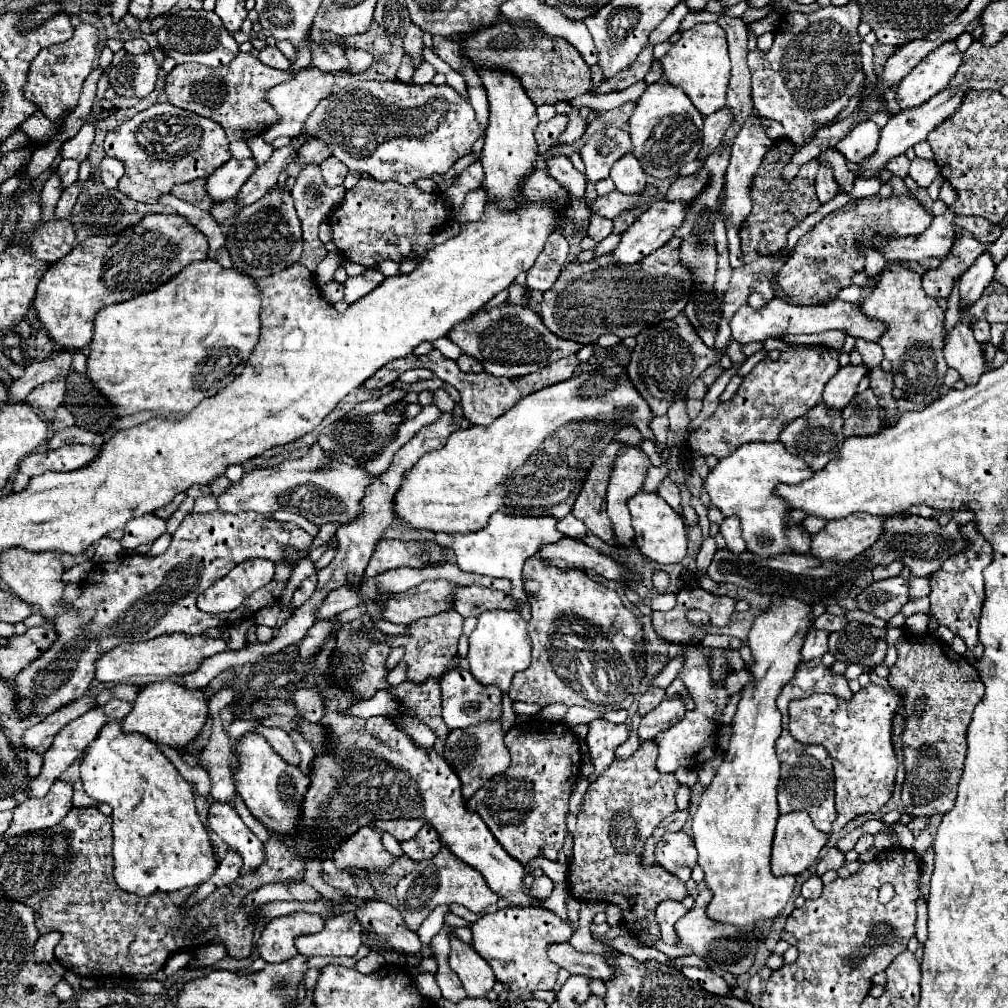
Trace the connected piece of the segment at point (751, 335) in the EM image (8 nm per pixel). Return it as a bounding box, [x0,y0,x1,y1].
[731,299,887,343]

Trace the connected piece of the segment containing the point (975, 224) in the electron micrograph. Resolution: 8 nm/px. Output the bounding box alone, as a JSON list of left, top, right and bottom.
[957,217,1001,245]

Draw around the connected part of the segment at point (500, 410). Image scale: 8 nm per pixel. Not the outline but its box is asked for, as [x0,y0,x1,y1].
[363,349,579,425]

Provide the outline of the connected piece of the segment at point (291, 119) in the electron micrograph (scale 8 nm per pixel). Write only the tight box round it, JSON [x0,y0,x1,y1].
[261,69,335,143]

